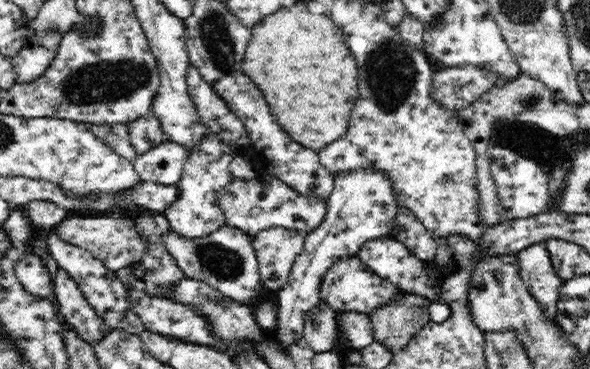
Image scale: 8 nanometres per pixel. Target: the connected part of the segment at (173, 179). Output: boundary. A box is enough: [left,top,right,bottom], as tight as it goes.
[132,140,189,185]

